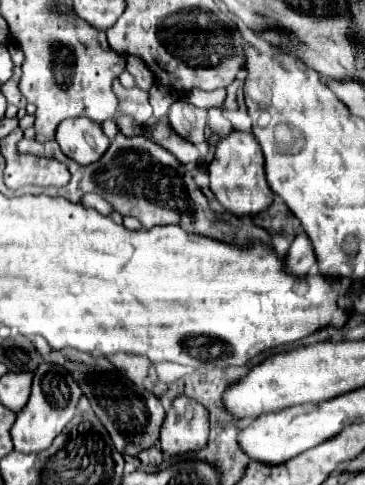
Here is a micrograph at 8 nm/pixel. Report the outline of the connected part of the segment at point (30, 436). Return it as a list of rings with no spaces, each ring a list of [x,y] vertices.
[[[44,362],[34,376],[32,396],[30,396],[28,404],[18,412],[18,418],[16,418],[14,426],[10,428],[14,450],[18,450],[22,454],[32,454],[32,452],[38,454],[38,452],[50,448],[52,440],[72,420],[80,396],[82,396],[82,392],[80,392],[78,384],[74,382],[74,378],[68,372],[60,370],[54,364]]]

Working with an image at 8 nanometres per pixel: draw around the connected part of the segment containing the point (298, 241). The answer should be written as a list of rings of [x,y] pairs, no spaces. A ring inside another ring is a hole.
[[[302,230],[294,238],[294,242],[286,254],[286,266],[290,268],[292,274],[298,274],[298,276],[310,272],[310,268],[316,266],[314,248],[310,244],[310,238]]]

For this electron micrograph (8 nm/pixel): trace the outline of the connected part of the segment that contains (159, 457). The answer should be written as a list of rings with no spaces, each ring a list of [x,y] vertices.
[[[146,448],[142,450],[142,454],[138,454],[138,458],[142,460],[142,464],[154,464],[154,466],[160,466],[162,460],[164,460],[164,454],[160,448]]]

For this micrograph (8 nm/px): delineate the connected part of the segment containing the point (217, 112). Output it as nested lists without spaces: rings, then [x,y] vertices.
[[[210,108],[210,110],[208,110],[208,126],[210,126],[210,130],[212,130],[214,134],[218,134],[218,136],[226,136],[226,134],[232,132],[230,122],[222,116],[222,110],[220,110],[220,108]]]

